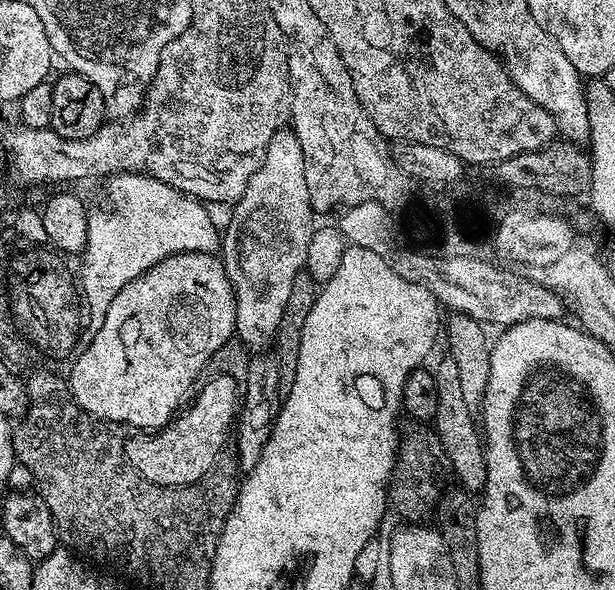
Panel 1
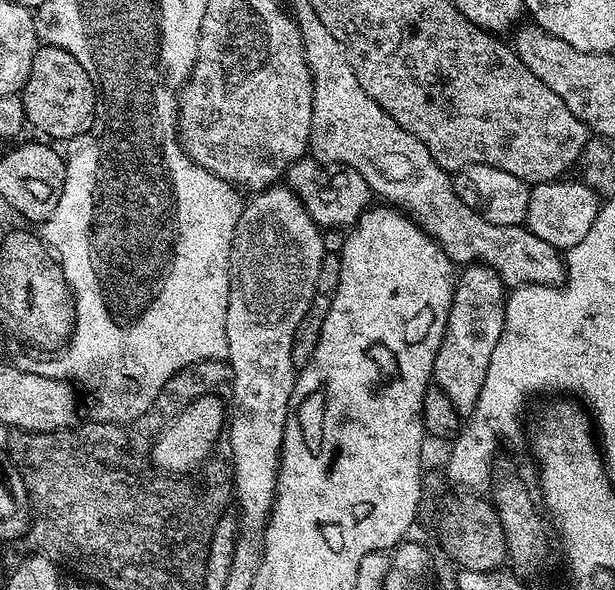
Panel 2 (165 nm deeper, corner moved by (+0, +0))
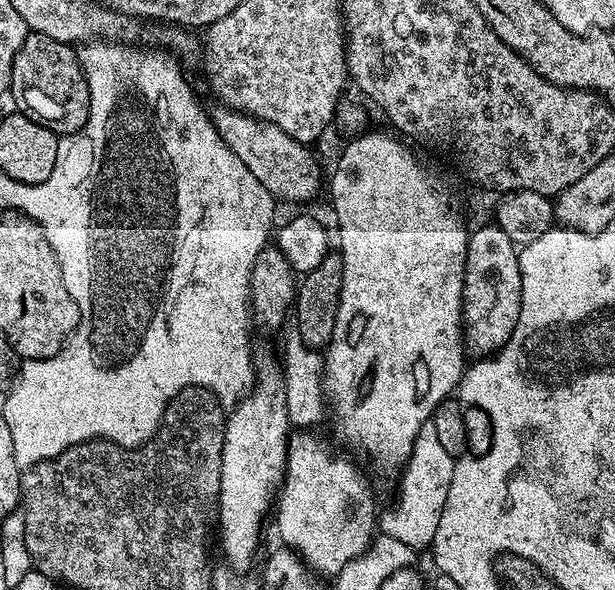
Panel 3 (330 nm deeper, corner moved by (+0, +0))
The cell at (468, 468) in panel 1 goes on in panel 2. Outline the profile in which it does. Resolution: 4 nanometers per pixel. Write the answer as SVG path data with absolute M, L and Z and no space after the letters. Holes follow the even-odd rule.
M479 262L467 265L461 272L464 273L459 273L452 292L450 314L434 358L432 378L435 387L450 394L454 410L458 410L461 417L468 418L478 402L478 394L482 394L486 366L490 366L490 354L494 354L494 346L498 346L498 338L502 334L506 285L492 268Z

